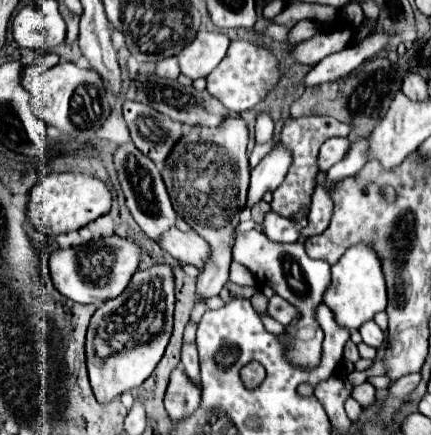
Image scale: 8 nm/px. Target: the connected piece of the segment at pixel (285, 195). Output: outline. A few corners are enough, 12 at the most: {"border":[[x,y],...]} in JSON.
{"border":[[289,117],[281,139],[293,151],[271,211],[289,217],[311,203],[317,153],[351,125],[333,117]]}

